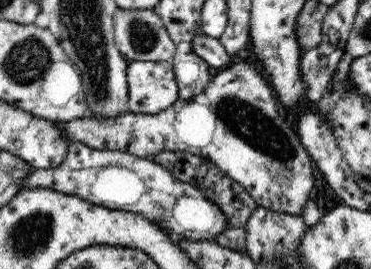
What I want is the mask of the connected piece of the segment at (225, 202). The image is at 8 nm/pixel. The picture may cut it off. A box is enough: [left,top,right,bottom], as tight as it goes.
[151,150,258,253]

